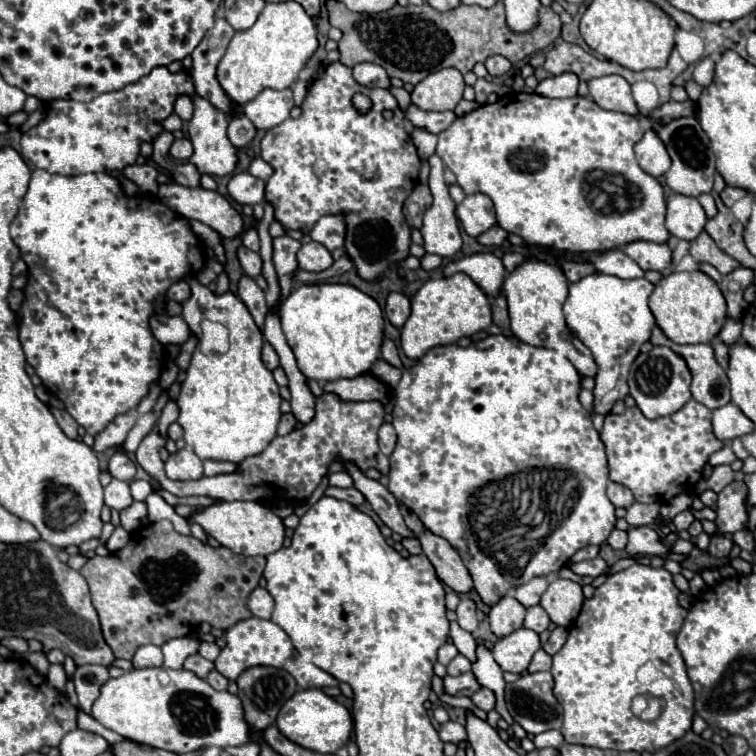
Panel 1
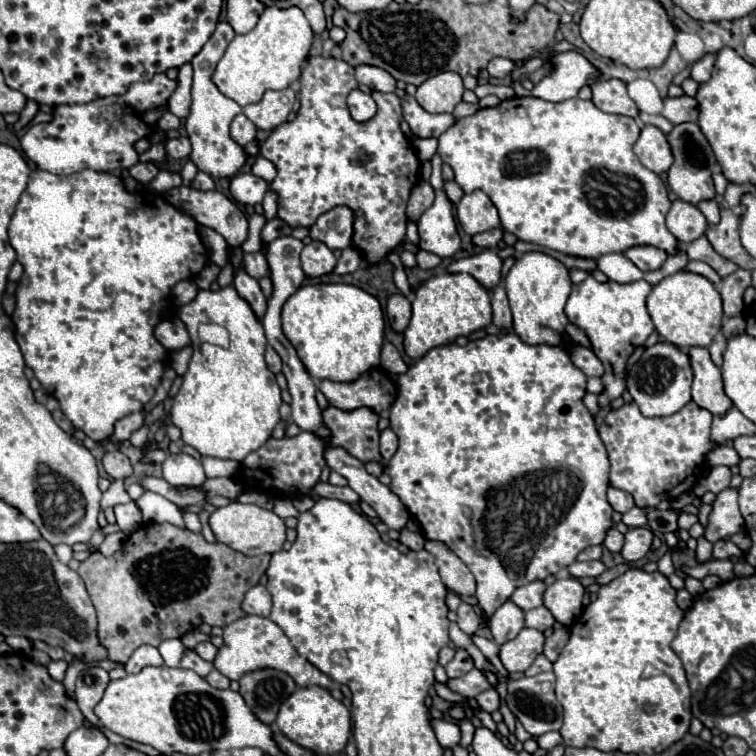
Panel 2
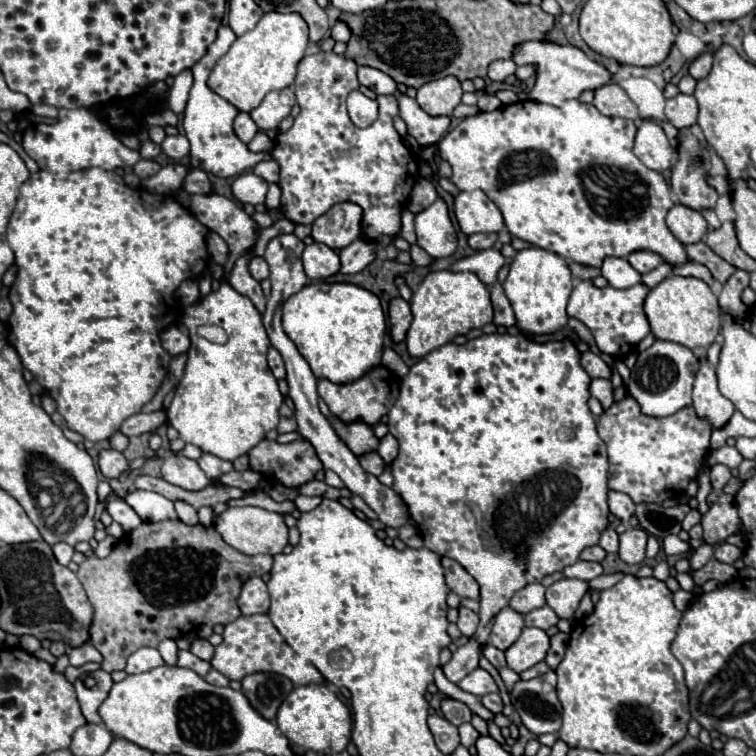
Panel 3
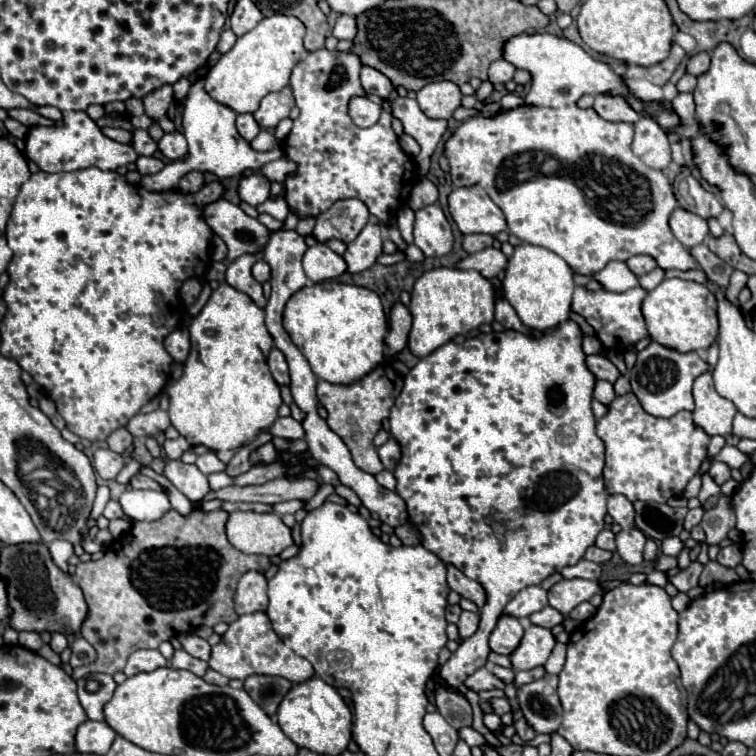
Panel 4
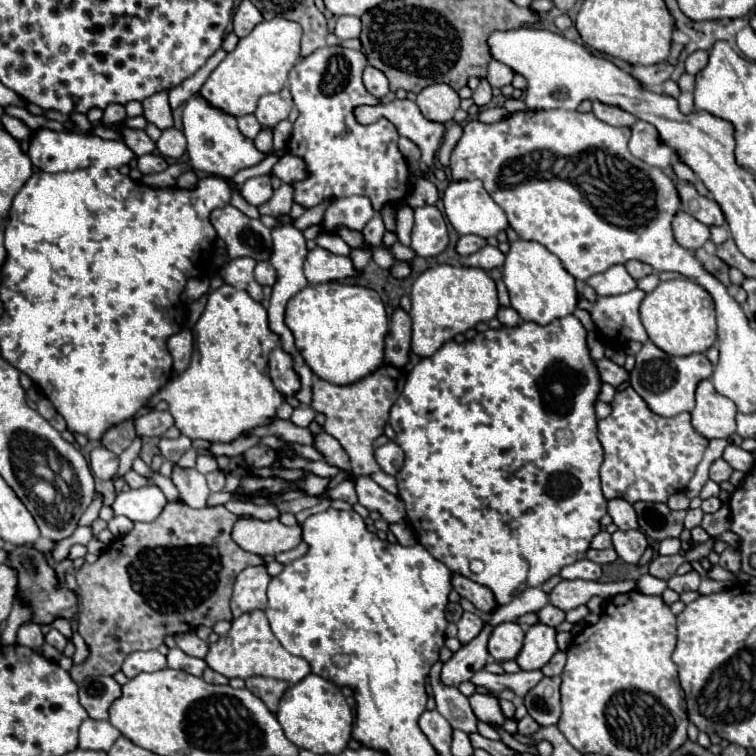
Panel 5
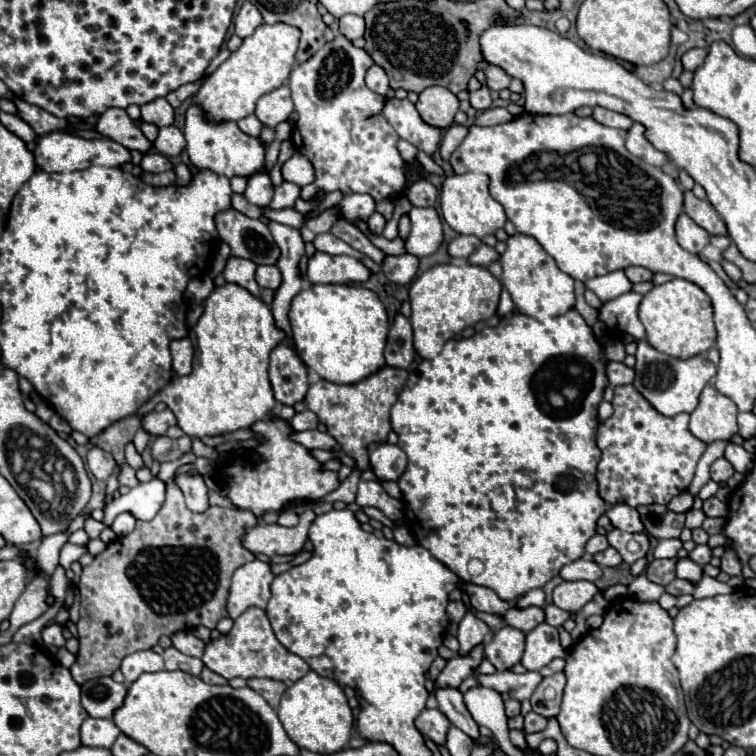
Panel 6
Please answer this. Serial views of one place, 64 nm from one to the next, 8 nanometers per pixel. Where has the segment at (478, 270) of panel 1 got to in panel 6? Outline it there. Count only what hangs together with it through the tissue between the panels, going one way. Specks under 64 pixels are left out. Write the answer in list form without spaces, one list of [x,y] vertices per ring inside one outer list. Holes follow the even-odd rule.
[[[482,244],[476,252],[472,252],[472,256],[468,258],[468,262],[478,264],[478,266],[488,266],[490,262],[494,262],[494,260],[498,260],[498,258],[500,258],[500,256],[498,256],[498,252],[496,252],[494,248]]]

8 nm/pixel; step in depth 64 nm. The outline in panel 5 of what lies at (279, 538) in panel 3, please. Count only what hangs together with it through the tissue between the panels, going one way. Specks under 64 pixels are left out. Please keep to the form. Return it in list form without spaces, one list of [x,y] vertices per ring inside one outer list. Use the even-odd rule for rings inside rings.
[[[238,520],[234,524],[232,538],[246,552],[254,552],[258,556],[276,556],[296,548],[302,542],[302,526],[284,526],[280,520]]]

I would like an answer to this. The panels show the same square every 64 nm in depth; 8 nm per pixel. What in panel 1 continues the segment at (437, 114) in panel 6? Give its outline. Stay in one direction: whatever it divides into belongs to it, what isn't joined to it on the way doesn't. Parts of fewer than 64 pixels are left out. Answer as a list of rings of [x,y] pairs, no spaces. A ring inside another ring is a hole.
[[[446,68],[426,76],[420,84],[416,84],[412,102],[422,110],[454,110],[456,104],[462,100],[462,90],[462,74],[454,68]]]

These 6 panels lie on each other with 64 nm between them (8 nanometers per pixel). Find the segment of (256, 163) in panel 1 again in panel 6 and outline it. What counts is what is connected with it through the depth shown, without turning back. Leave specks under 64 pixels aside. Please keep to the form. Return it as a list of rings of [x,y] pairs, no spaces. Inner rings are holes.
[[[294,154],[284,166],[282,166],[282,176],[288,182],[294,182],[298,186],[308,186],[314,182],[314,166],[312,162],[302,156],[302,154]]]

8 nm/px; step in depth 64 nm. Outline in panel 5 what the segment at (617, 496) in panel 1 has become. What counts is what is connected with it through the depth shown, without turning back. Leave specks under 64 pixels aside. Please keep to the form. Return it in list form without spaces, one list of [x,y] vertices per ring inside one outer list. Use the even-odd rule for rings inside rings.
[[[614,498],[608,500],[608,514],[612,516],[614,524],[620,530],[638,530],[638,518],[636,518],[636,510],[632,504],[628,504],[622,498]]]

